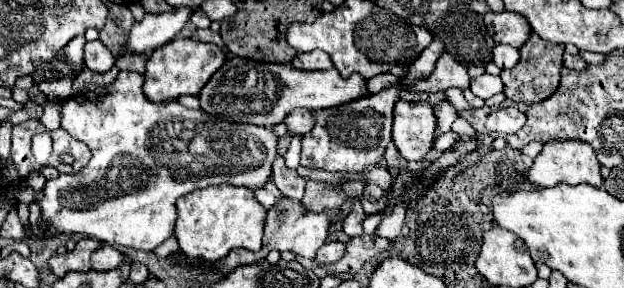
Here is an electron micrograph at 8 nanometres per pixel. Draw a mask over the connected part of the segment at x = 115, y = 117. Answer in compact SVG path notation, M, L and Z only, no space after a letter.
M121 71L107 89L101 87L79 93L59 105L61 129L65 129L73 139L83 141L93 157L77 175L47 179L39 201L41 219L45 221L45 229L41 229L43 233L81 233L105 241L111 247L153 251L173 233L177 217L175 201L181 195L221 183L259 189L263 187L263 181L269 181L271 165L277 159L279 137L273 129L245 123L215 123L207 113L185 109L177 101L153 105L153 101L147 101L147 95L143 93L143 75L133 71Z

